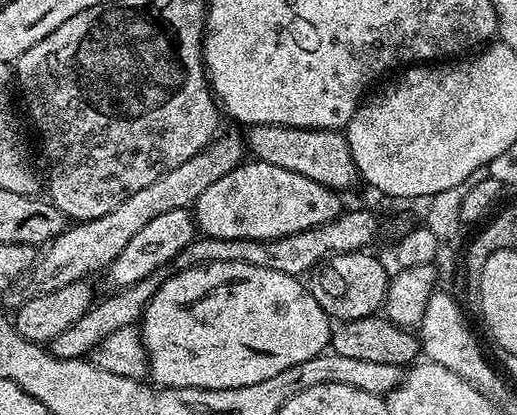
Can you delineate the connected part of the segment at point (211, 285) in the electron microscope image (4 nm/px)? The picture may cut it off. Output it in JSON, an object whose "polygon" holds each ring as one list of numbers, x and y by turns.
{"polygon":[[207,263,169,274,146,305,144,318,138,324,148,353,151,382,157,388,242,389,275,377,290,365,302,365,302,361,324,354,330,347,333,324,322,305,314,301,311,290,300,283,295,275,245,263]]}

